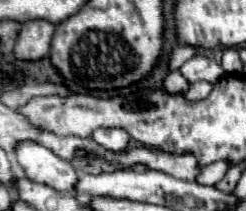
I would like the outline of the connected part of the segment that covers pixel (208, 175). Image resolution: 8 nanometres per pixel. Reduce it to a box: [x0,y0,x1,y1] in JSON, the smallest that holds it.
[197,161,229,183]

